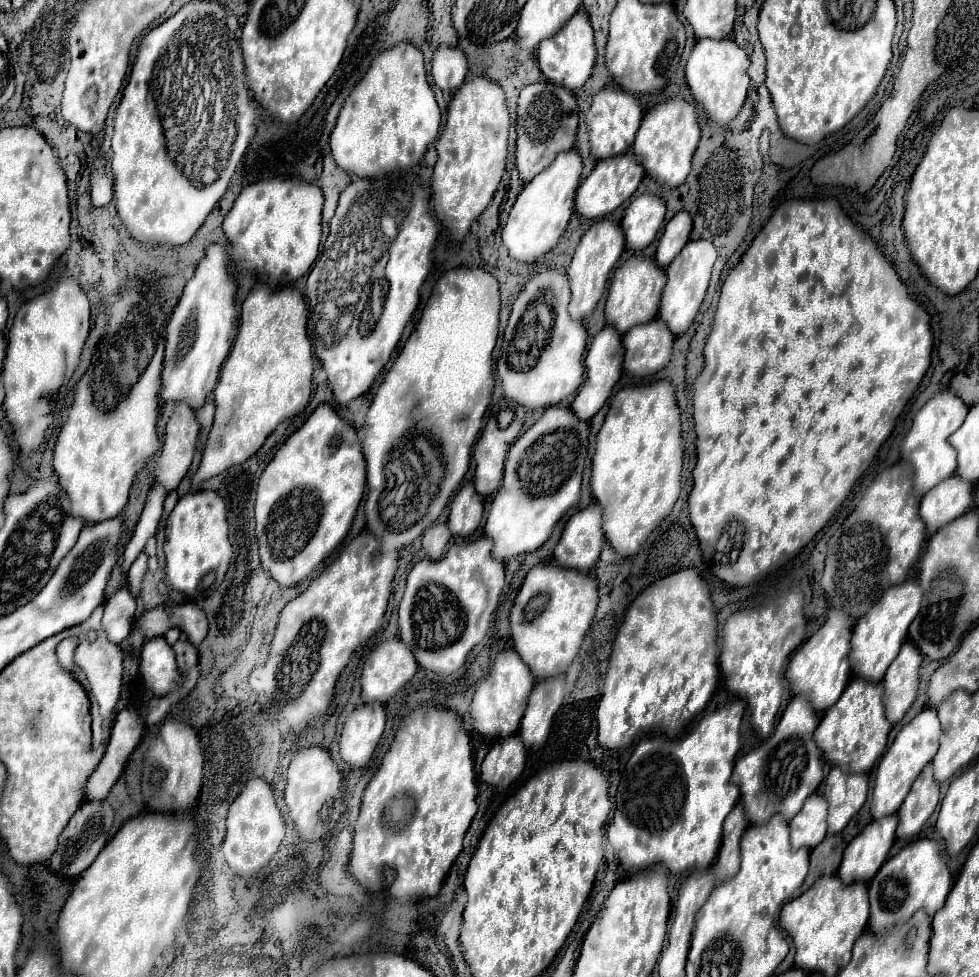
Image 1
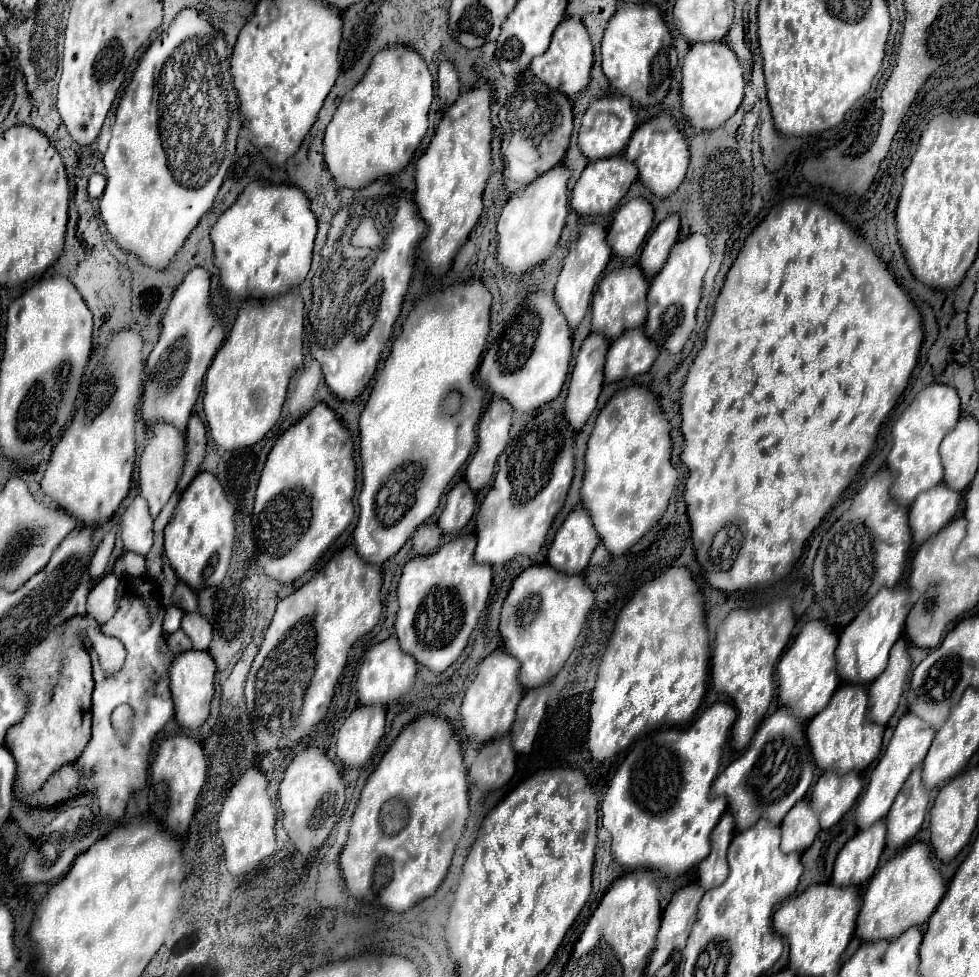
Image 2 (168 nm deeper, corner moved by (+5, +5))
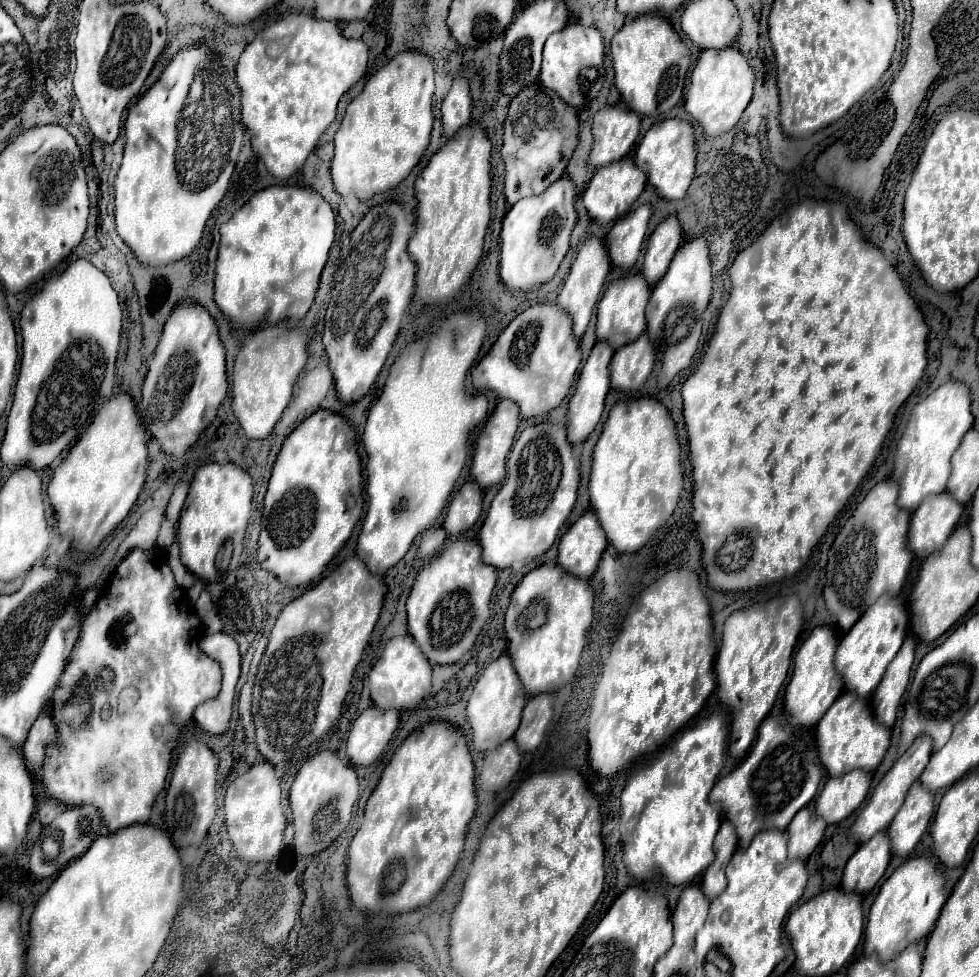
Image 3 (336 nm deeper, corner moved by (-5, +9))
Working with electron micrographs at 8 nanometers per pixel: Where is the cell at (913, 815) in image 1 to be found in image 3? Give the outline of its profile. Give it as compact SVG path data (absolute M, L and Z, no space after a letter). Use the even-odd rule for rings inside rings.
M914 782L908 790L906 802L888 826L888 836L892 840L892 852L898 856L908 856L926 832L934 812L934 796L930 790Z

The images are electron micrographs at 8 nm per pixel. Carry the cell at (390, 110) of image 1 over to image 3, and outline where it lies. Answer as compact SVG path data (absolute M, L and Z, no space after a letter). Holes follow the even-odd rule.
M406 50L396 54L386 66L374 72L364 90L348 104L342 124L334 136L334 158L332 158L332 180L338 194L356 194L360 200L368 200L376 192L386 192L396 188L420 162L434 124L432 114L434 98L434 62L430 56Z

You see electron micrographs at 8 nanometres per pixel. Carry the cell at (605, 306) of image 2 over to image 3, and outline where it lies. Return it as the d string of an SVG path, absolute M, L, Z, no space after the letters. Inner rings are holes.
M632 274L626 278L618 278L608 284L604 290L604 296L596 310L596 336L598 340L610 342L610 346L616 350L622 344L628 344L630 340L636 340L646 330L646 304L650 300L650 284L646 284L642 274Z

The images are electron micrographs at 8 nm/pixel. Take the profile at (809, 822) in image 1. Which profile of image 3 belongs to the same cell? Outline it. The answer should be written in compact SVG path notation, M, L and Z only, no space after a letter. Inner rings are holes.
M812 806L802 808L798 816L788 824L788 854L790 858L806 860L814 848L820 844L826 830L826 820L822 820Z

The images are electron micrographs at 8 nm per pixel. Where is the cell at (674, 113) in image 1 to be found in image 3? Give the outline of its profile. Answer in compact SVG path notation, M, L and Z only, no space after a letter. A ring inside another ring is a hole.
M664 120L654 124L636 150L636 164L642 168L650 180L650 184L656 188L656 192L666 200L680 200L684 198L692 176L694 176L694 164L696 164L696 144L694 144L694 130L692 124L686 120Z

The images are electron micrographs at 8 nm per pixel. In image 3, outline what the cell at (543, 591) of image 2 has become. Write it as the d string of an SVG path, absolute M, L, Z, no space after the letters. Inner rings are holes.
M542 564L534 570L530 570L520 580L516 590L512 592L512 602L506 610L506 636L508 636L508 654L512 656L514 668L528 694L534 696L534 694L542 694L542 692L552 692L572 680L572 676L578 668L580 654L586 644L586 630L594 618L592 608L594 608L594 590L588 584L588 580L570 576L560 566Z

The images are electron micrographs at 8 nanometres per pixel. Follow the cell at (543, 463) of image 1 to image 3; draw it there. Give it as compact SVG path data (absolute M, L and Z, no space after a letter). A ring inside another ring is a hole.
M542 422L522 430L508 456L508 476L490 504L480 528L482 560L498 570L520 566L528 558L544 554L566 522L580 482L580 460L566 438L566 424Z

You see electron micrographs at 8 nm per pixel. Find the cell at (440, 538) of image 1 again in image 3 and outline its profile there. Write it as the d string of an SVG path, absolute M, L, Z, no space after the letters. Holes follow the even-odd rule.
M444 528L426 530L426 532L422 534L420 544L418 544L418 554L420 554L424 560L428 560L428 558L436 556L436 554L442 550L444 542L446 542L446 530L444 530Z

